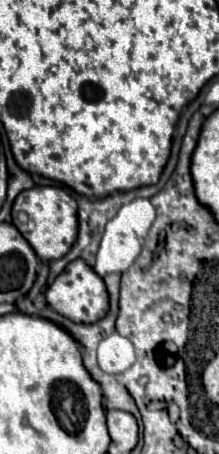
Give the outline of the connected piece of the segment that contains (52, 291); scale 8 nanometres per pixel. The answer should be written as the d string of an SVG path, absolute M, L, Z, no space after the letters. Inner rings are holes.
M81 258L65 266L65 270L47 288L45 298L53 310L57 310L59 314L67 316L73 322L97 322L107 314L107 308L109 308L109 296L107 296L103 278L95 274L95 270Z

